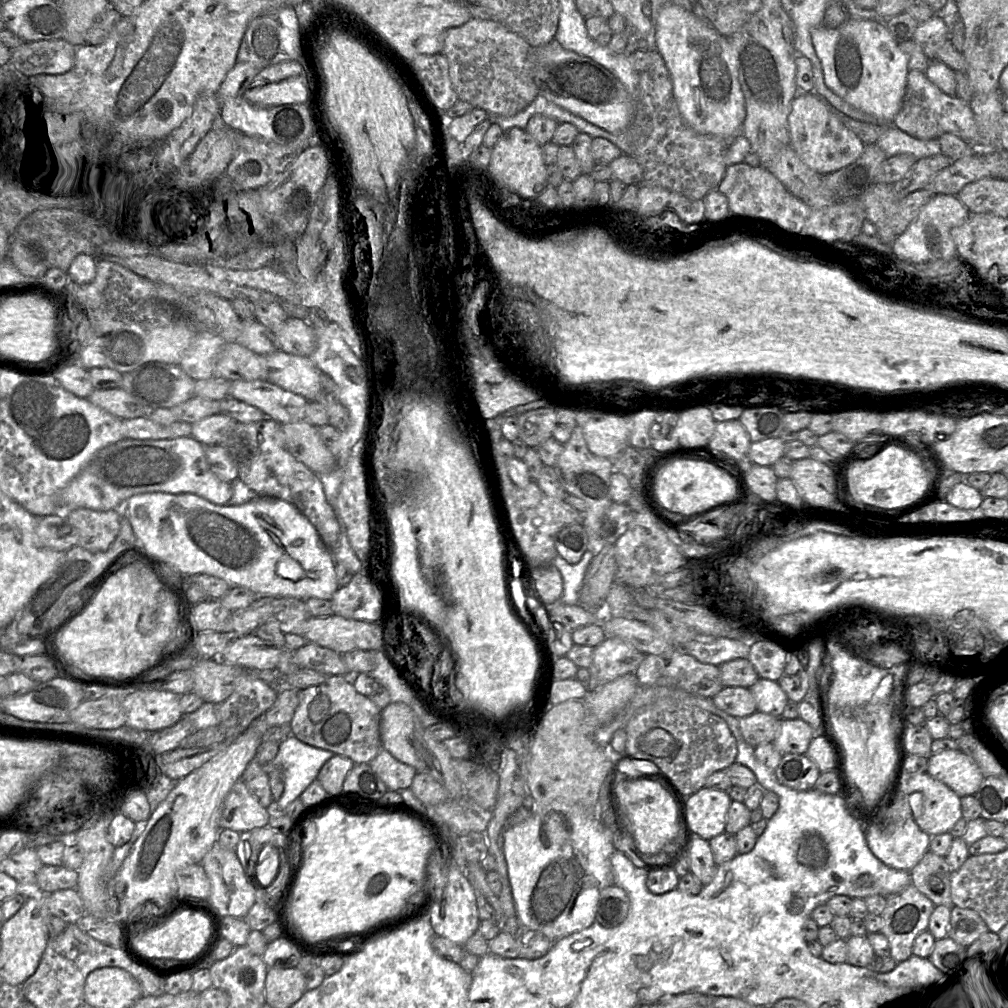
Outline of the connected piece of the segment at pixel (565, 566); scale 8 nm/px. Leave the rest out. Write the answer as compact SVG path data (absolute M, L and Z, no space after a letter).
M587 550L576 564L569 564L558 555L550 562L550 565L557 568L562 578L563 588L560 597L562 603L566 605L578 604L579 590L593 556L594 553Z

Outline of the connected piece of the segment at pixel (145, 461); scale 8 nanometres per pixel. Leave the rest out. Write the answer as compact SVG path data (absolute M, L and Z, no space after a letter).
M191 436L123 438L101 448L92 456L82 471L58 494L58 504L62 510L89 508L108 511L133 495L153 492L191 493L213 504L225 505L232 497L232 486L211 471L205 447Z

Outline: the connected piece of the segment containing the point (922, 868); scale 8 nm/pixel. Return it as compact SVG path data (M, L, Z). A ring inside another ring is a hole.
M927 851L909 872L911 884L935 906L952 908L950 867L945 857Z

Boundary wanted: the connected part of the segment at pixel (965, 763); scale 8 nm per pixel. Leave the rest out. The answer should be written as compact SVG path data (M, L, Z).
M944 750L928 757L926 771L959 797L974 795L984 776L974 760L961 750Z

